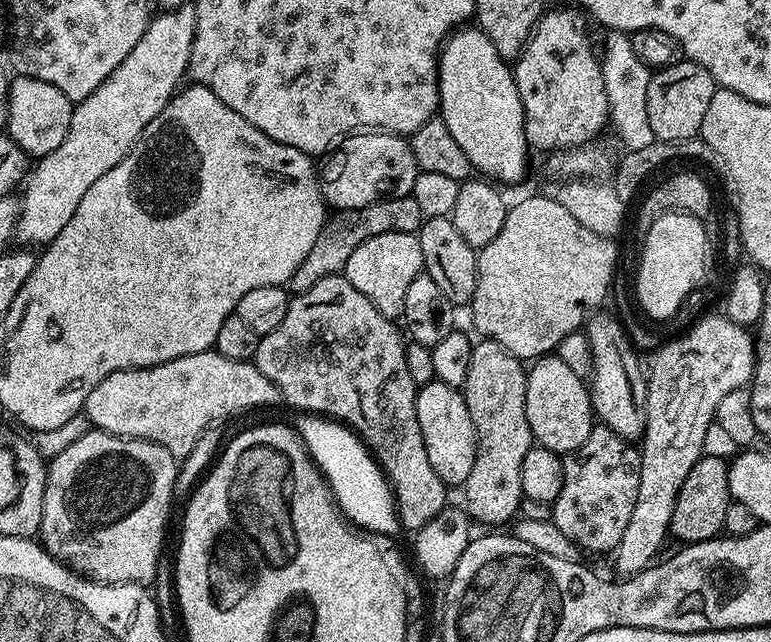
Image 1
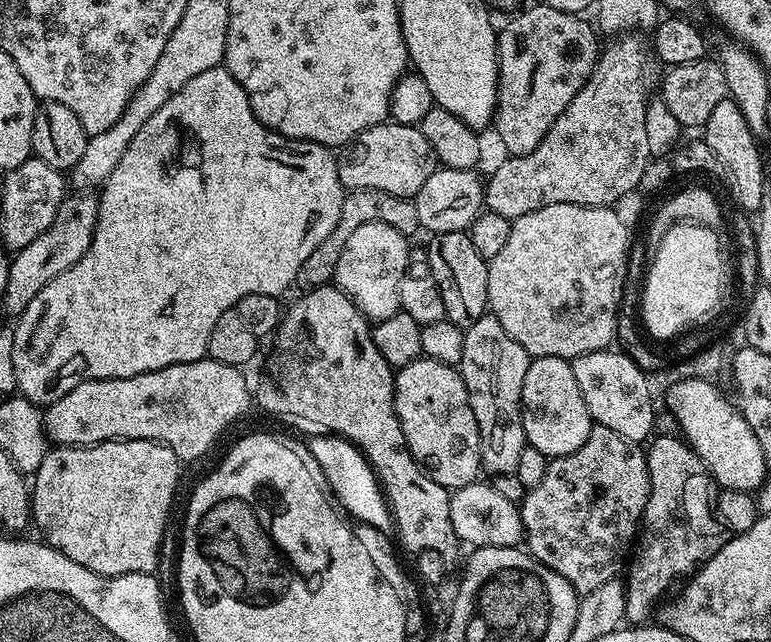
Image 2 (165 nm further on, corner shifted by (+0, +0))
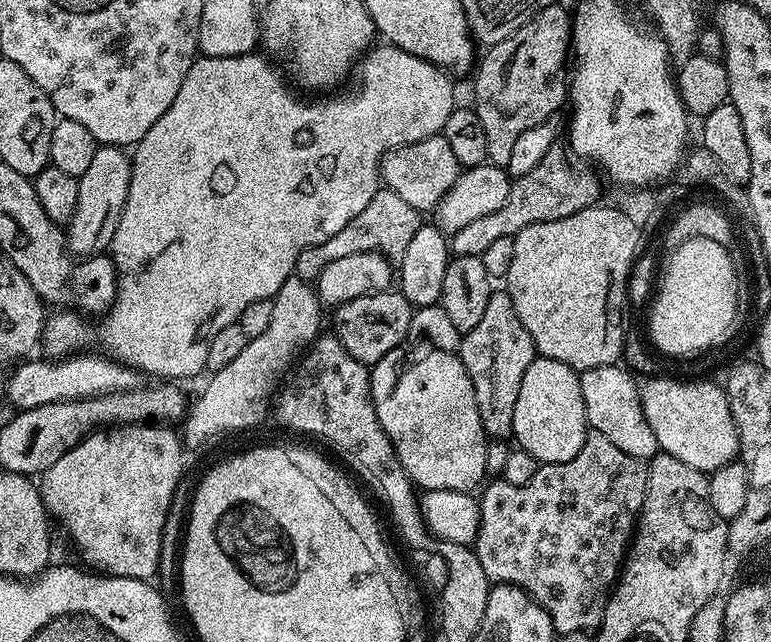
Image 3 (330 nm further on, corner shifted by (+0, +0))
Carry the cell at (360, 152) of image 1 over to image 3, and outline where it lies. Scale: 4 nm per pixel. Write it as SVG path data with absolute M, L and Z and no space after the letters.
M443 134L424 136L422 142L399 144L384 153L378 169L379 179L383 187L394 190L410 206L414 206L421 214L428 214L435 209L436 203L443 198L446 190L454 186L462 171L458 158L454 158L454 150L450 150L450 142L446 142Z

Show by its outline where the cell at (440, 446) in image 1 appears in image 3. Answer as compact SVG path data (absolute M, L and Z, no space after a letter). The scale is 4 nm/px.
M399 351L391 352L377 364L371 365L374 410L378 414L378 422L382 422L382 430L386 430L398 454L398 462L402 462L402 470L406 470L417 489L424 492L468 492L480 479L485 479L484 467L489 441L478 414L472 379L456 352L424 351L428 352L422 353L417 360L400 360Z

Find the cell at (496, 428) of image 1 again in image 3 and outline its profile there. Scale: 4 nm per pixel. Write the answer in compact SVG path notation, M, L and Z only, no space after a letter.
M493 291L490 302L486 302L486 310L482 313L478 326L463 333L458 355L472 379L474 398L478 402L478 414L482 418L485 433L492 438L511 437L514 426L514 402L518 402L518 386L522 386L522 374L526 374L530 362L536 359L538 353L530 334L526 334L526 326L522 326L518 314L514 314L514 302L510 302L507 291Z

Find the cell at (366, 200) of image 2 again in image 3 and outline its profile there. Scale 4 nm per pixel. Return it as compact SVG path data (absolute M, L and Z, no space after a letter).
M383 186L377 187L374 198L366 202L366 206L360 209L357 216L352 216L338 234L326 238L318 246L310 246L302 250L296 259L295 276L300 280L315 282L318 274L335 262L337 258L347 258L349 254L362 254L363 252L379 252L390 262L399 262L402 254L406 254L406 245L414 239L414 233L418 231L422 223L422 214L410 202L406 202L394 190Z

